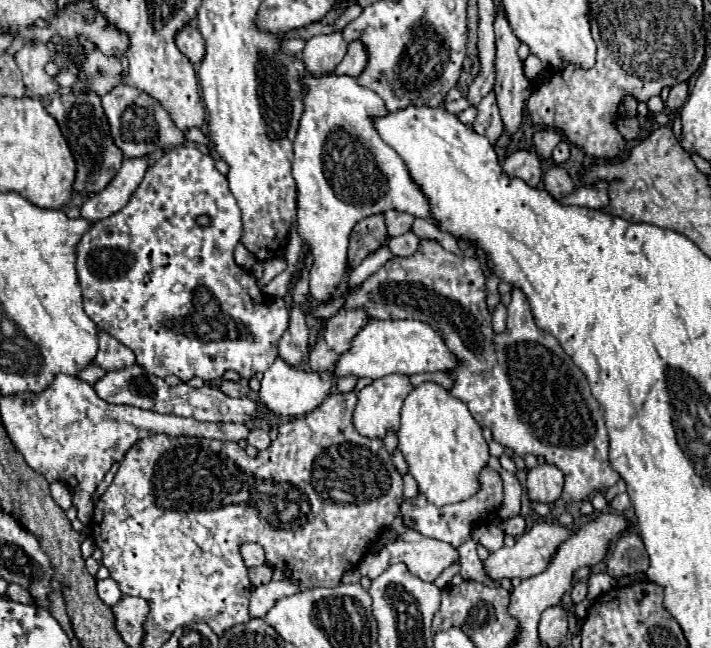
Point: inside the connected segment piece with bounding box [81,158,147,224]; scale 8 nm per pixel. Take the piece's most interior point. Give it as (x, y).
(110, 200)

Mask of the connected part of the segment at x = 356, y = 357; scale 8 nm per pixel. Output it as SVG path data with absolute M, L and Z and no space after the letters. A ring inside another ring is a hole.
M371 320L367 326L355 336L353 346L345 352L337 366L335 376L353 374L357 378L383 378L387 374L421 374L421 372L439 372L439 370L455 370L459 366L459 358L447 350L441 334L431 328L427 322L419 320Z

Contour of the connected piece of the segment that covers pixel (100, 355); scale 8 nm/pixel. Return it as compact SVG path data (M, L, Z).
M99 330L99 350L95 356L95 364L103 370L119 370L135 364L135 354L123 346L119 340L115 340L105 330Z

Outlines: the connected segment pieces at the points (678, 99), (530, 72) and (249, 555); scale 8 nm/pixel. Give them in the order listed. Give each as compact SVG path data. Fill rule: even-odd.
M685 82L673 86L671 92L669 92L669 98L667 98L667 102L665 102L665 104L667 104L667 110L679 110L679 108L685 104L687 94L689 94L689 88L687 88Z
M533 54L523 62L523 70L525 70L527 80L533 80L533 78L541 72L541 68L543 68L543 64L541 64L541 62L539 62L539 58L535 58Z
M243 544L241 546L241 556L243 556L243 562L245 562L247 568L265 564L265 552L259 544Z

